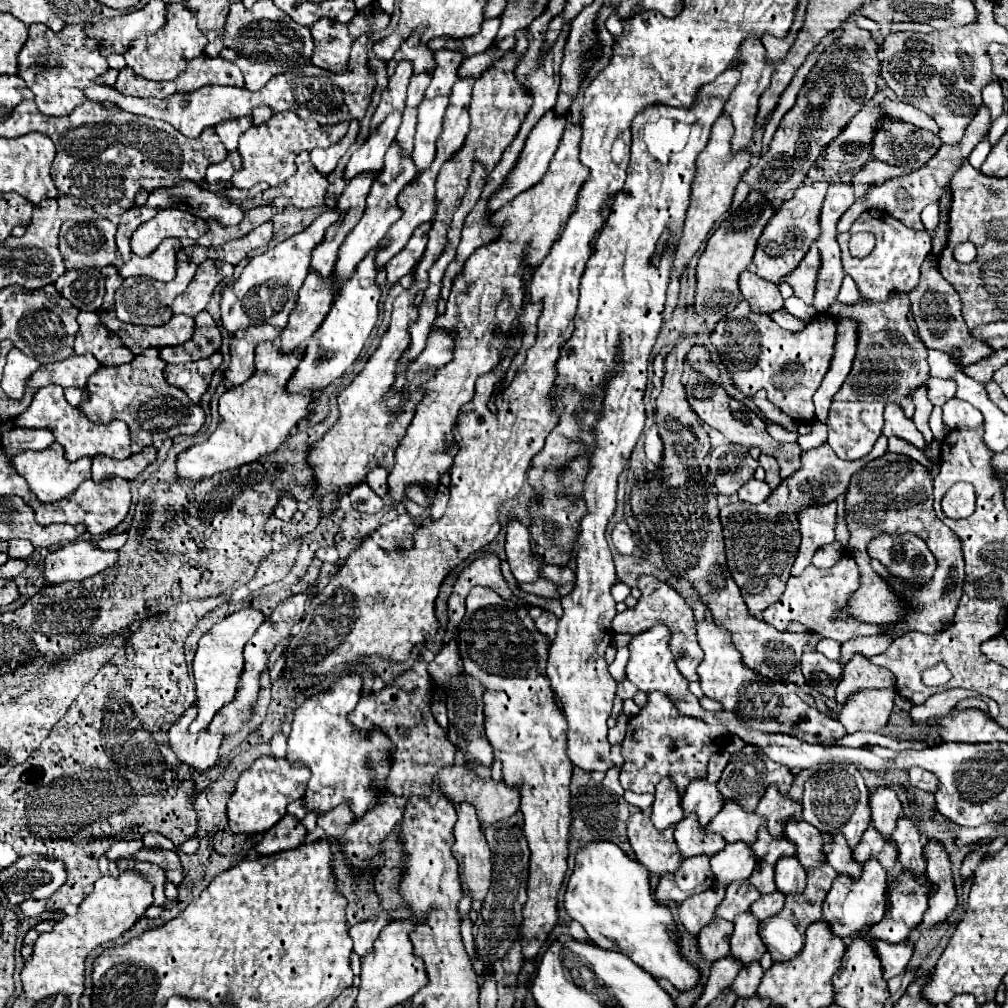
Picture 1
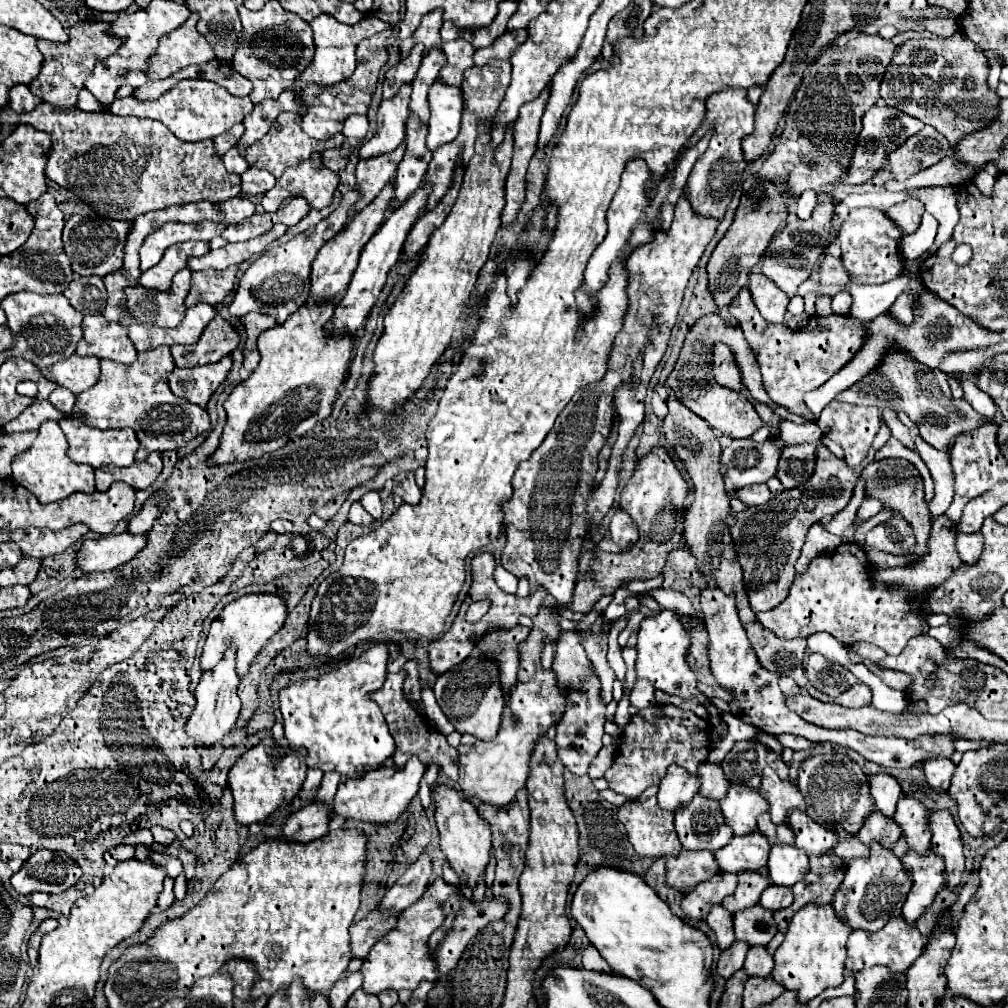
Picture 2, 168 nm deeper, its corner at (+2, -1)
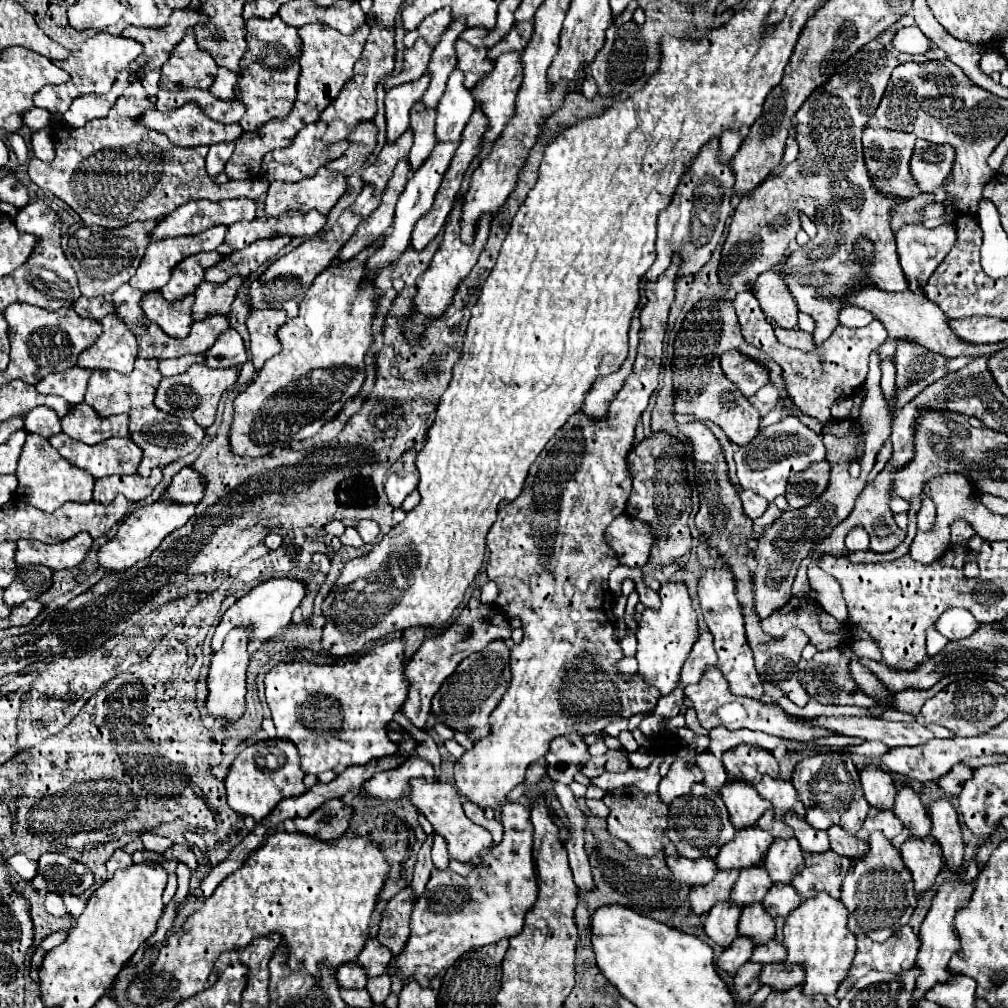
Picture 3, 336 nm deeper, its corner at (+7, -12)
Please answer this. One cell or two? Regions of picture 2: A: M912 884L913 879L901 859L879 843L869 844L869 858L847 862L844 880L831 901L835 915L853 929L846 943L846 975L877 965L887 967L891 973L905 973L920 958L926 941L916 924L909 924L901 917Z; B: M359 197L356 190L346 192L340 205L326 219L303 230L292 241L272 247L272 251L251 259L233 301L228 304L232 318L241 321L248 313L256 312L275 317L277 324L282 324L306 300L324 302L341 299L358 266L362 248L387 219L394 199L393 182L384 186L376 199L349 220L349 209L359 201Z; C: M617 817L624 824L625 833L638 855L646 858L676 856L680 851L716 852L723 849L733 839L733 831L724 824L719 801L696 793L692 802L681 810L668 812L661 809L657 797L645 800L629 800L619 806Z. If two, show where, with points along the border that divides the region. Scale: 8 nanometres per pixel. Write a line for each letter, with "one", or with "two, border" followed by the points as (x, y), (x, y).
A: two, border (900, 916), (893, 916), (881, 928), (875, 931), (853, 930)
B: two, border (350, 220), (318, 251), (311, 261), (308, 273), (308, 296), (310, 298)
C: two, border (675, 812), (673, 820), (674, 830), (682, 849)

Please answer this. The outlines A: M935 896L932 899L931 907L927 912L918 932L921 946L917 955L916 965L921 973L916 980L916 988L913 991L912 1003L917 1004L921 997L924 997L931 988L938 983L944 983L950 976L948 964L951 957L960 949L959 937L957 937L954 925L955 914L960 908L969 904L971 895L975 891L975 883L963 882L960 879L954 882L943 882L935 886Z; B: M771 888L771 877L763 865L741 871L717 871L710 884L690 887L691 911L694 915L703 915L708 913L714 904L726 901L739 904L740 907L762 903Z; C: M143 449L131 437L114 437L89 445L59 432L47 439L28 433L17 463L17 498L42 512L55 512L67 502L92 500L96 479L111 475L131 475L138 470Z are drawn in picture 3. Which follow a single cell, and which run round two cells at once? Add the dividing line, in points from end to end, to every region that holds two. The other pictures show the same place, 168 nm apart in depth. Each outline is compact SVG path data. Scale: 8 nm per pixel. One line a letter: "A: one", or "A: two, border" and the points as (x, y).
A: one
B: two, border (740, 871), (732, 885), (729, 894), (730, 900)
C: two, border (48, 439), (50, 445), (63, 458), (96, 478)

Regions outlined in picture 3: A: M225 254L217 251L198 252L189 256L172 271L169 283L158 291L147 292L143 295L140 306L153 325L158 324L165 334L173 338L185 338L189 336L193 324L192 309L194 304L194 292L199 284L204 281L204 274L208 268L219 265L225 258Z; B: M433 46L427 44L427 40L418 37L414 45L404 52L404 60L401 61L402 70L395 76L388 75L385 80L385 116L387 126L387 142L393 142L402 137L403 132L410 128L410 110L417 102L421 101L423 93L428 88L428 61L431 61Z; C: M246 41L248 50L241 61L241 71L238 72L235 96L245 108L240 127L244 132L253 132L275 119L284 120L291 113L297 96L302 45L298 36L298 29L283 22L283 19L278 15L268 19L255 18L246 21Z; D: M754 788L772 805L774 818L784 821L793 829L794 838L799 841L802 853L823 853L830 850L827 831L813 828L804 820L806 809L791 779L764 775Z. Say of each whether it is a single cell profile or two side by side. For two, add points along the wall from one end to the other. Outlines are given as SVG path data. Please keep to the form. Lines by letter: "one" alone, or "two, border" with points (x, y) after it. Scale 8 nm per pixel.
A: two, border (157, 291), (169, 301), (182, 299), (188, 294), (193, 295)
B: two, border (427, 73), (412, 81), (395, 85), (386, 91)
C: one
D: two, border (803, 817), (793, 810), (789, 810), (782, 819)

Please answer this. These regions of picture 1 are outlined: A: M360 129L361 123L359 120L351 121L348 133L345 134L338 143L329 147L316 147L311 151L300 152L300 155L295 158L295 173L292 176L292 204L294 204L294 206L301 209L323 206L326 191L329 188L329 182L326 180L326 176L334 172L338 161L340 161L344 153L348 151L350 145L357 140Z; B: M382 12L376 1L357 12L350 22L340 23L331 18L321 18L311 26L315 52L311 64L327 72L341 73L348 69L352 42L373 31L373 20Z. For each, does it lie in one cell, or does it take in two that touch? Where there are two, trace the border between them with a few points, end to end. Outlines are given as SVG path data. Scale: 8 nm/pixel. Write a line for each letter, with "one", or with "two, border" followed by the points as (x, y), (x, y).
A: two, border (311, 151), (311, 162), (325, 176)
B: one

